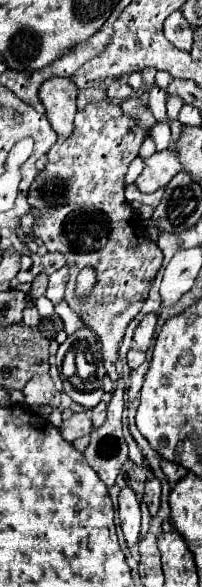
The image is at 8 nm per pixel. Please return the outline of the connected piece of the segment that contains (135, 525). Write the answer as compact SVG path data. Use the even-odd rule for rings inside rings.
M123 488L119 494L119 520L121 520L121 530L125 534L127 548L133 552L133 556L137 556L141 510L139 510L139 500L131 488Z

